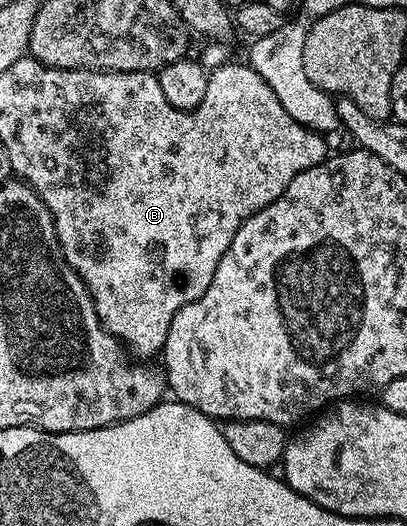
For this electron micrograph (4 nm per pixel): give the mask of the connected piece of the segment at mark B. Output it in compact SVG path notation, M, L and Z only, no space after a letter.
M227 62L220 68L211 69L208 72L206 98L202 98L199 106L190 112L178 110L166 102L159 75L136 72L136 80L132 80L132 84L136 84L136 88L132 88L132 92L136 92L136 96L132 96L132 112L144 120L144 132L136 132L136 136L116 136L116 140L100 140L100 144L96 144L96 152L88 152L88 148L84 148L84 156L76 156L76 160L72 160L72 164L80 164L80 180L72 180L72 188L68 188L68 196L72 196L72 212L52 212L52 220L56 223L56 233L66 262L80 275L80 280L88 288L101 324L129 349L159 353L168 337L170 322L174 322L174 314L178 314L182 306L202 298L210 282L214 282L214 270L218 270L222 254L226 254L230 242L234 242L234 234L238 234L242 225L258 210L277 200L295 176L321 164L330 149L324 145L325 137L321 133L305 128L290 118L286 110L282 110L282 102L278 102L274 90L270 90L263 78L244 62Z

